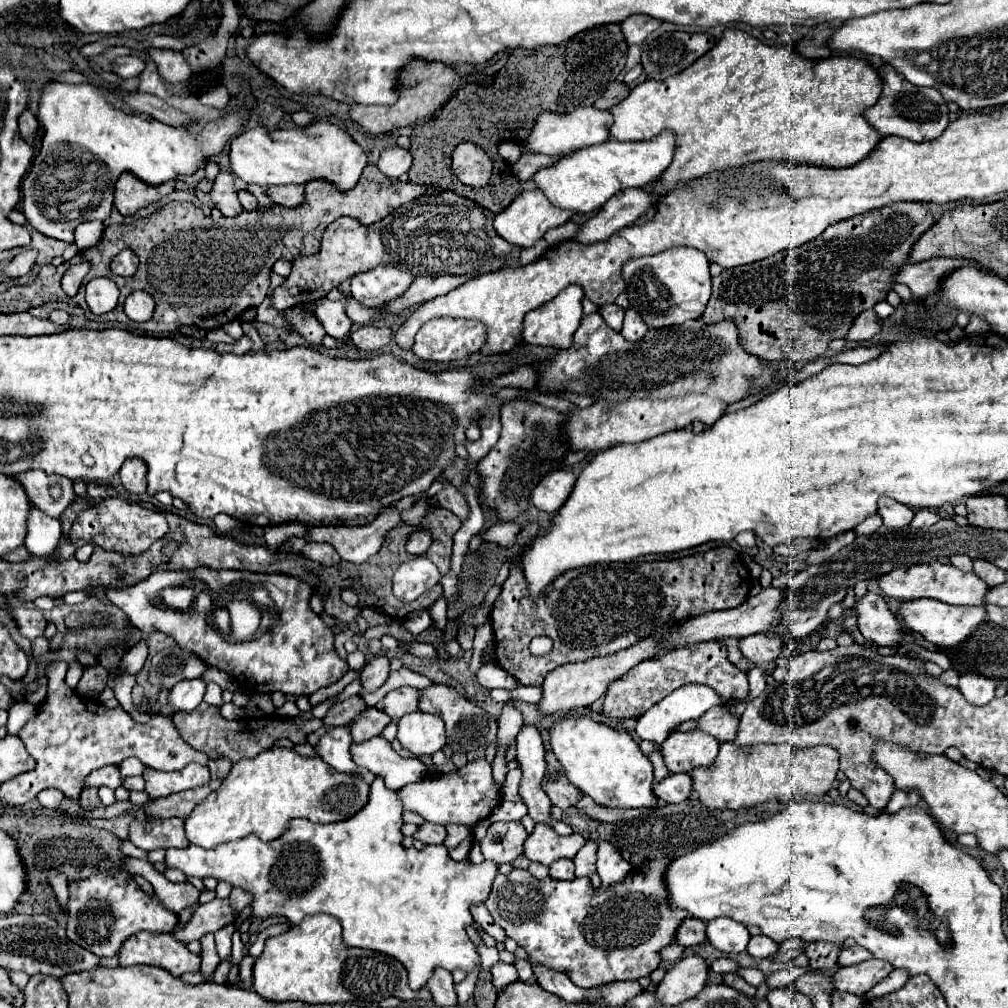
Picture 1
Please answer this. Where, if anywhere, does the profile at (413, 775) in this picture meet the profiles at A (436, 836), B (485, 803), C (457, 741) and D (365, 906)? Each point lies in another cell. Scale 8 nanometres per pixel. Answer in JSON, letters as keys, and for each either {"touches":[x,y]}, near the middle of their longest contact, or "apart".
{"A":"apart","B":{"touches":[412,783]},"C":"apart","D":{"touches":[385,785]}}

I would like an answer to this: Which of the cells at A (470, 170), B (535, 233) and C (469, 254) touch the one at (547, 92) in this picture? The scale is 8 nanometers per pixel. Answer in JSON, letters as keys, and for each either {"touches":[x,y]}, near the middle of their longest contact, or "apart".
{"A":{"touches":[484,153]},"B":{"touches":[511,203]},"C":{"touches":[453,191]}}

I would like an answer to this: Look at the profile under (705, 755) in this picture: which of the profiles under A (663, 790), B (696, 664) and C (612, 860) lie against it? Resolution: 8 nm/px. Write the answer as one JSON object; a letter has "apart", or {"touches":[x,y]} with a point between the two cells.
{"A":{"touches":[679,772]},"B":"apart","C":"apart"}

